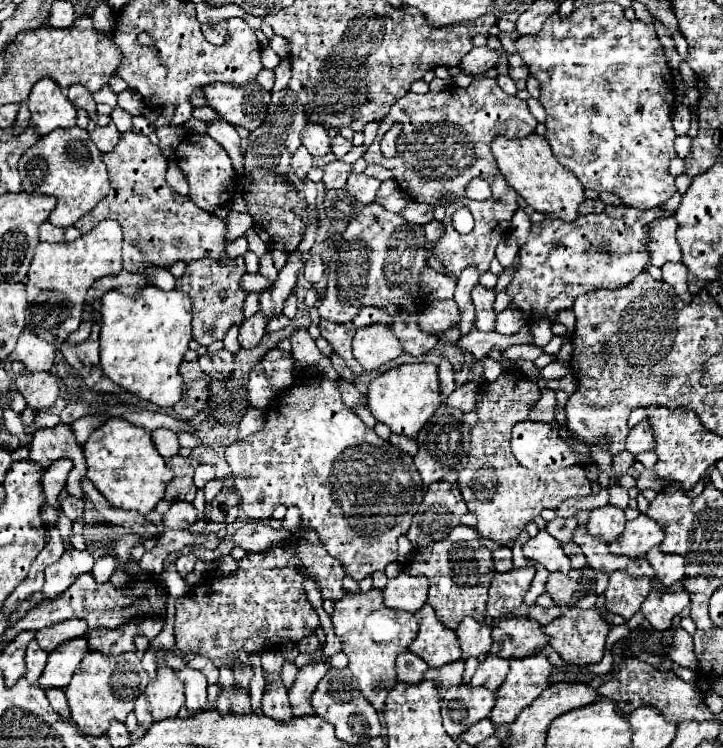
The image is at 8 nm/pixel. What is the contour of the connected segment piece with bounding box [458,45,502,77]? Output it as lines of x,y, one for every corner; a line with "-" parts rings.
486,45
484,47
472,47
472,51
460,59
458,67
462,69
462,73
476,77
476,75
482,75
488,69
492,69
500,55
502,55
502,51
492,51

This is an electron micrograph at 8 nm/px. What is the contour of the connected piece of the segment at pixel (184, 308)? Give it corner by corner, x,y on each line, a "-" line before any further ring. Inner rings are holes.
148,287
130,297
108,291
100,303
100,367
104,375
142,401
150,401
158,407
174,407
182,397
178,367
192,339
192,305
188,295

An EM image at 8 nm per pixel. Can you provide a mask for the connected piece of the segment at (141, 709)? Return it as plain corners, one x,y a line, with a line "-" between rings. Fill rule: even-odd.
158,667
158,677
152,679
146,691
136,699
136,719
142,729
150,729
156,721
174,719
184,705
184,685
168,667

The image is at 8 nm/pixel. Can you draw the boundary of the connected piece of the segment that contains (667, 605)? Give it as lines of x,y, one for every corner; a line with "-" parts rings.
652,589
640,611
656,631
664,631
672,627
672,619
680,615
688,605
690,595
684,589
674,593
660,593
658,589

